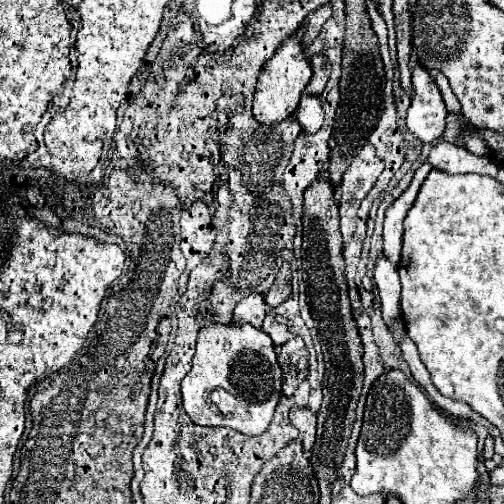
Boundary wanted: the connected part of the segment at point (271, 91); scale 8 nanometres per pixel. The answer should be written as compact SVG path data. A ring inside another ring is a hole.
M292 34L278 46L274 56L262 66L256 92L254 92L254 118L260 124L274 124L274 122L282 122L284 118L288 118L298 108L300 96L310 76L312 76L310 60L304 56L304 48L298 36Z

